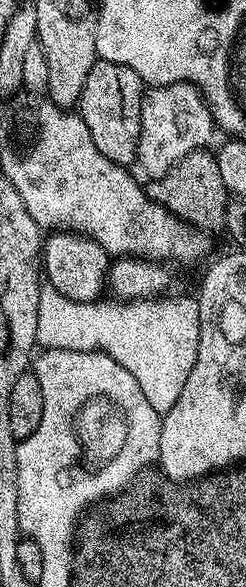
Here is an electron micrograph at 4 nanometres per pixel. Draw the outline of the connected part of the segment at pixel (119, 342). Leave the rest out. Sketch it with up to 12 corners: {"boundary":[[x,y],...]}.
{"boundary":[[44,284],[37,343],[110,356],[160,415],[198,356],[192,298]]}

